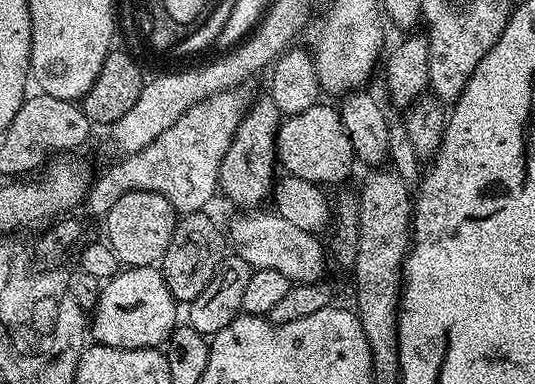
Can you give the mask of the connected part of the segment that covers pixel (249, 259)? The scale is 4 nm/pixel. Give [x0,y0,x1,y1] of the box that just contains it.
[227,210,324,283]

